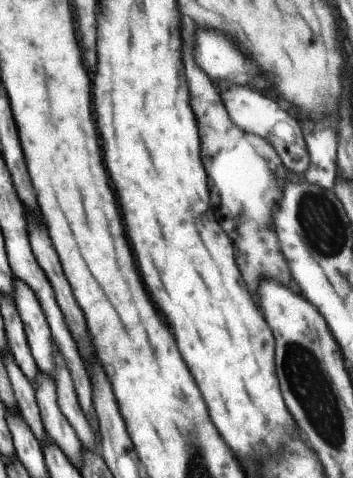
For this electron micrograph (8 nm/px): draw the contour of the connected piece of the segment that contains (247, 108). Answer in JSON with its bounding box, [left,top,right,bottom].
[223,88,309,173]

